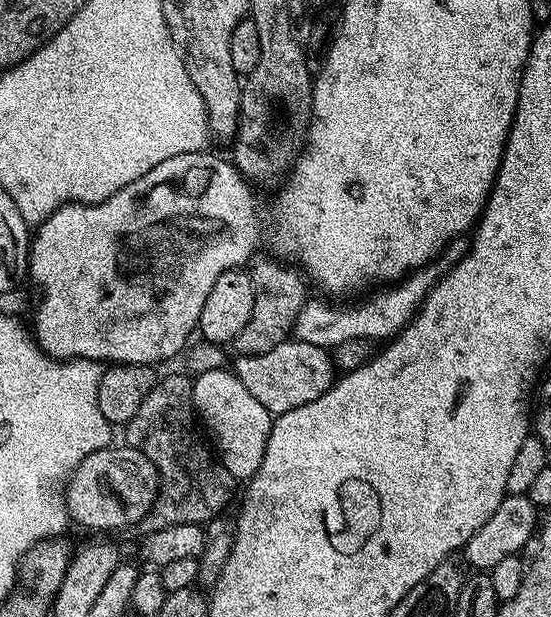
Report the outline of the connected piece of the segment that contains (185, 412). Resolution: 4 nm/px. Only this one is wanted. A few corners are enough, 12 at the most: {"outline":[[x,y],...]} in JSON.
{"outline":[[162,376],[125,426],[159,472],[144,534],[202,527],[235,477],[195,430],[190,376]]}

